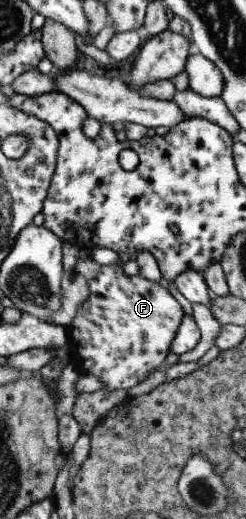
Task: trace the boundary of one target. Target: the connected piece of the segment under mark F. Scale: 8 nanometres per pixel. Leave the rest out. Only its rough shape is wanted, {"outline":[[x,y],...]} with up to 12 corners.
{"outline":[[77,259],[89,283],[69,363],[129,389],[184,317],[159,283]]}

